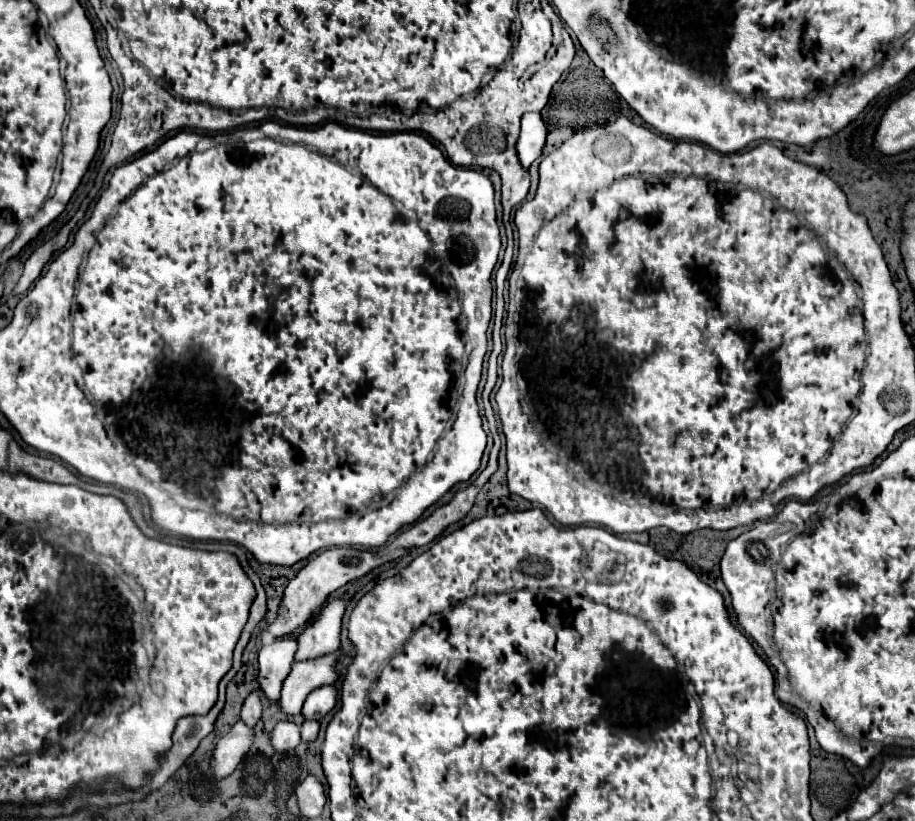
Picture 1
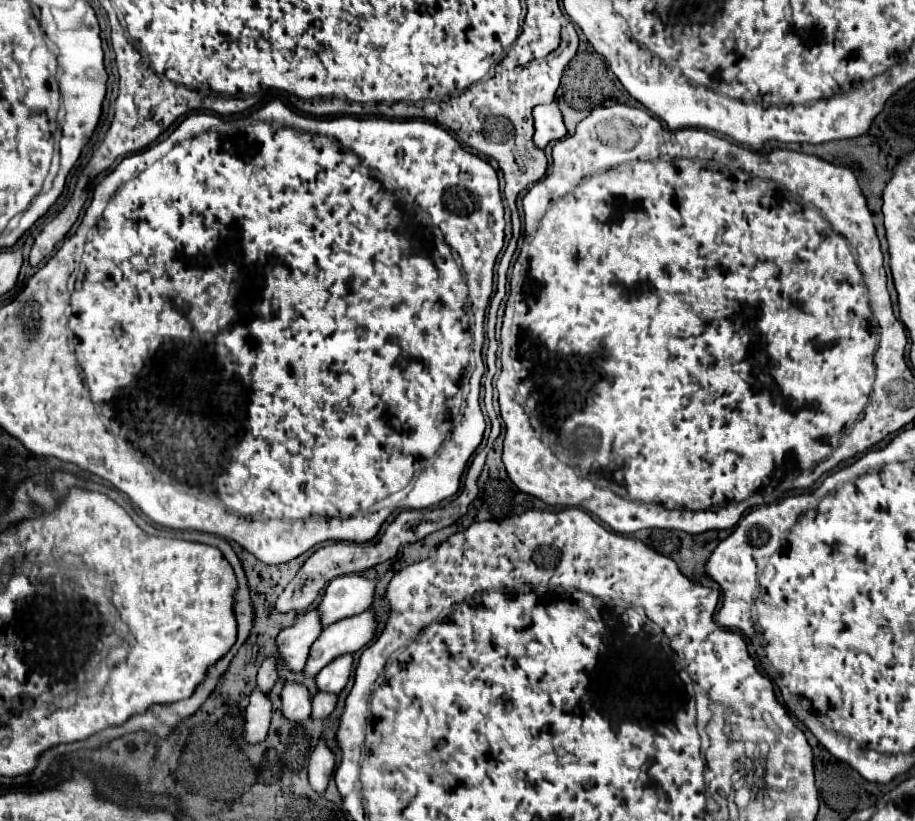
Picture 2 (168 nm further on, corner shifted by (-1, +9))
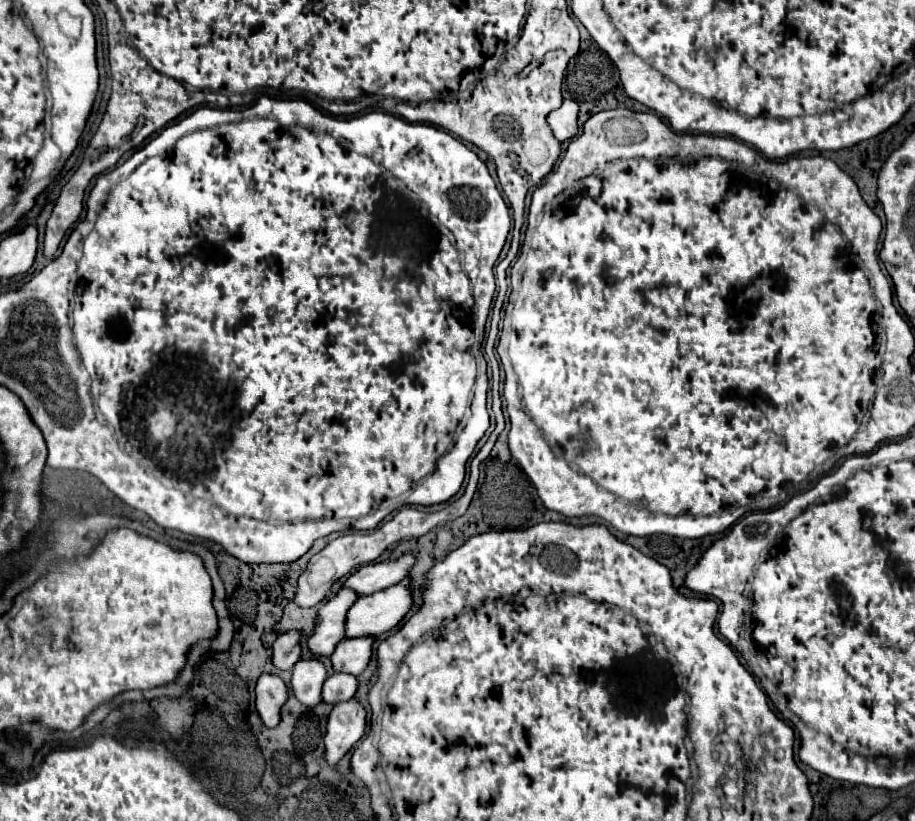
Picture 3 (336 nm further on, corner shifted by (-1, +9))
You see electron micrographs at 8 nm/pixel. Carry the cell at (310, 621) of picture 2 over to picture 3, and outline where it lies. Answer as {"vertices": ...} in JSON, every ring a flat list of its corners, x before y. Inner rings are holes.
{"vertices":[[341,589,333,599,329,599,319,611,321,621,315,625,315,635,307,639,307,645,317,655,331,655,335,645,345,637,347,609,359,599,353,589]]}

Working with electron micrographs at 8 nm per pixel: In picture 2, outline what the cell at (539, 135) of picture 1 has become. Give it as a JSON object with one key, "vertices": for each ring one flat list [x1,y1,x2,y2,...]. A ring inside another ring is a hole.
{"vertices":[[557,103,537,105,533,109,533,121,535,121,533,143,537,149,545,149,547,143,565,137,565,133,567,133]]}

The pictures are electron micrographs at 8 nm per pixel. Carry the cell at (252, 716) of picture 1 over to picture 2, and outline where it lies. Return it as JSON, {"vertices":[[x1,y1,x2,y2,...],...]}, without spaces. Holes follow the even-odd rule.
{"vertices":[[265,659,259,667,259,673,257,673,257,687,263,689,263,693,269,693,271,687,275,685,277,681,277,671,275,671,275,659]]}

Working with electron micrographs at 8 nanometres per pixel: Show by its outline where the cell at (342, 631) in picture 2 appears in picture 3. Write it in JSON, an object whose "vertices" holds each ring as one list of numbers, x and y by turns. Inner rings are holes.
{"vertices":[[409,577,391,585,389,589,359,597,359,601,349,609,345,637,387,633,399,625,399,621,409,613,411,607,413,595]]}

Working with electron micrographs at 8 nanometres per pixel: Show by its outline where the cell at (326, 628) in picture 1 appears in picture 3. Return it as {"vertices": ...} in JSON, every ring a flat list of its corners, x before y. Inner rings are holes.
{"vertices":[[403,553,393,563,369,563,369,565,363,565,359,571,355,571,347,579,345,587,357,591,361,597,371,595,371,593,375,593,379,589,385,589,385,587,395,585,401,579,405,579,415,561,417,561,415,553]]}

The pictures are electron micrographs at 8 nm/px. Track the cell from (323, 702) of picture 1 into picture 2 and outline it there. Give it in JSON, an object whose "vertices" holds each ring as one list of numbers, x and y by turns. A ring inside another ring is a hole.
{"vertices":[[343,655,343,657,337,657,335,661,331,661,331,665,323,667,321,673,315,677,317,689,339,695,343,691,343,687,347,685,347,681,349,681,351,665,353,665,351,655]]}

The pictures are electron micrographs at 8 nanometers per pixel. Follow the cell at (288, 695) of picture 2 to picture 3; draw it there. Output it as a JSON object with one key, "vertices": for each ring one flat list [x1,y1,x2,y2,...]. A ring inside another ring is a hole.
{"vertices":[[301,659,293,667,293,677,291,677,291,687,295,697,303,701,303,705,315,707,321,701,321,687,325,679,327,679,327,669,323,661]]}

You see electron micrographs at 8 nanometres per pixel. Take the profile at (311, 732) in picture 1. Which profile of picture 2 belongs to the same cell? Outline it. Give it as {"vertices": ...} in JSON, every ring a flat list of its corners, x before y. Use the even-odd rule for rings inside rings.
{"vertices":[[317,693,313,697,313,711,311,711,311,719,325,719,329,717,329,713,335,709,337,703,337,695,331,693]]}

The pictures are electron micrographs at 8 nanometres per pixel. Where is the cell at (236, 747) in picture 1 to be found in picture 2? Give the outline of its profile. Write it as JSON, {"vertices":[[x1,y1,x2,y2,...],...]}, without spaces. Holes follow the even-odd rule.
{"vertices":[[255,689,249,695,249,705,245,709,245,723,241,729,241,737,245,743,261,743,267,737,271,721,271,703,265,693]]}

